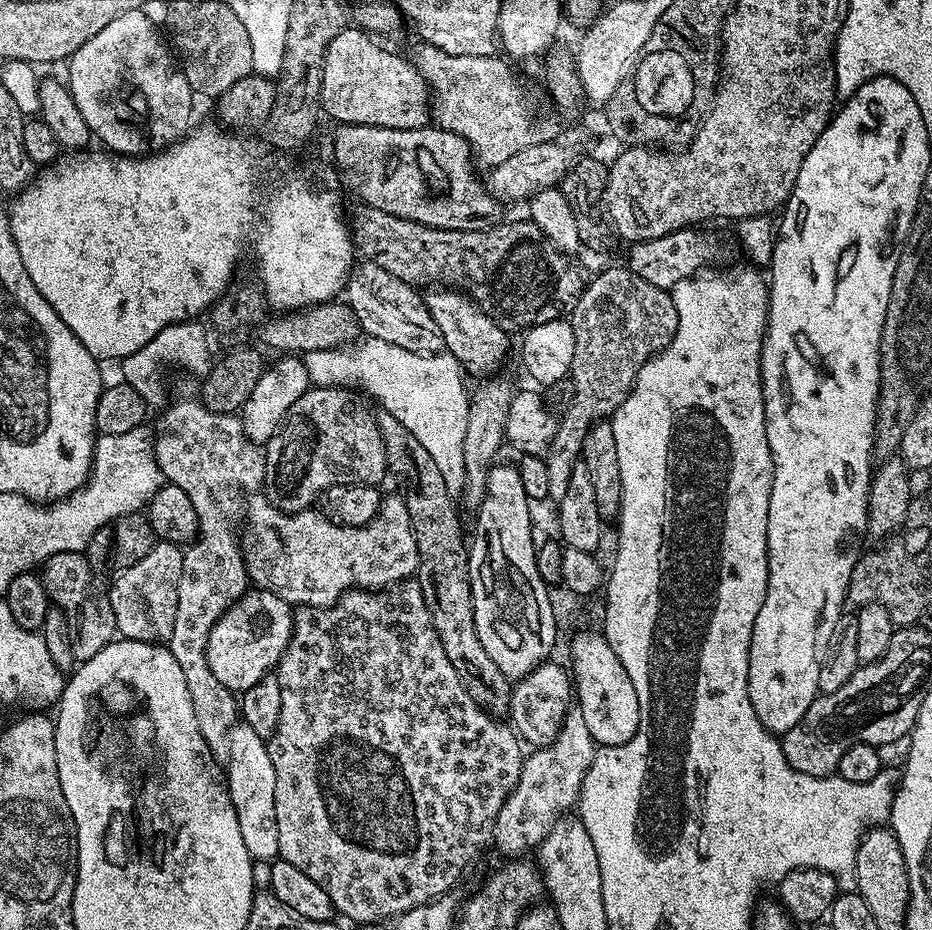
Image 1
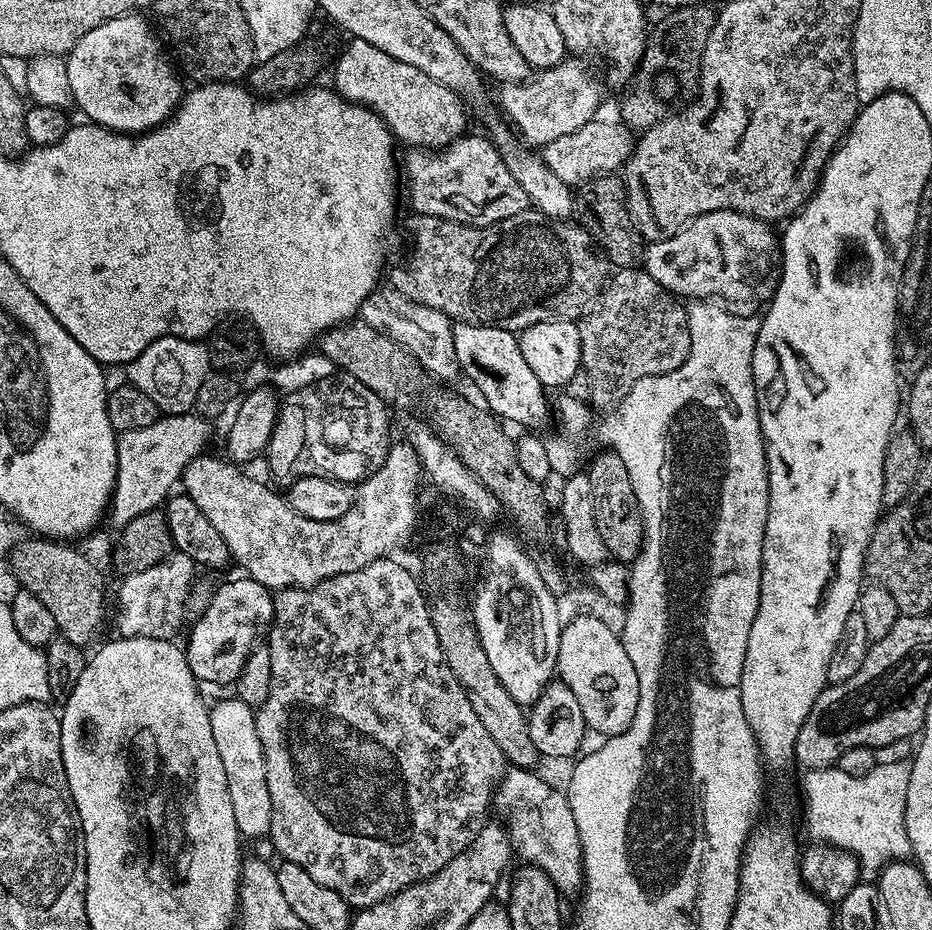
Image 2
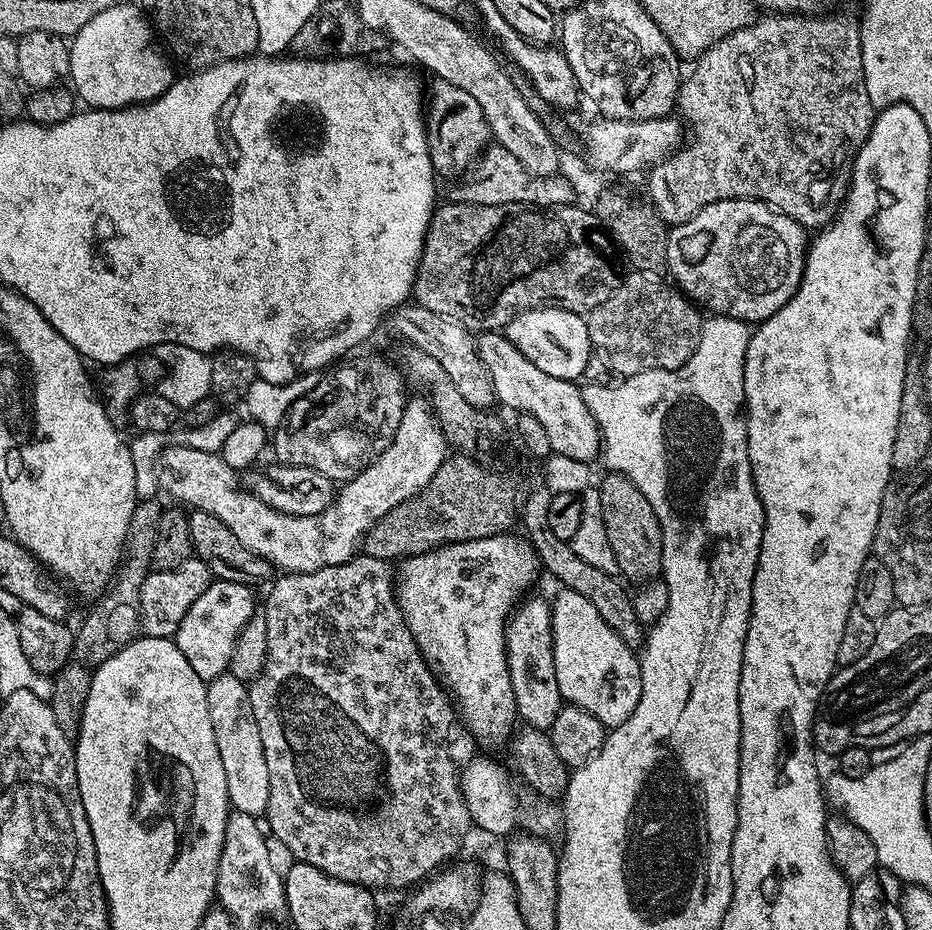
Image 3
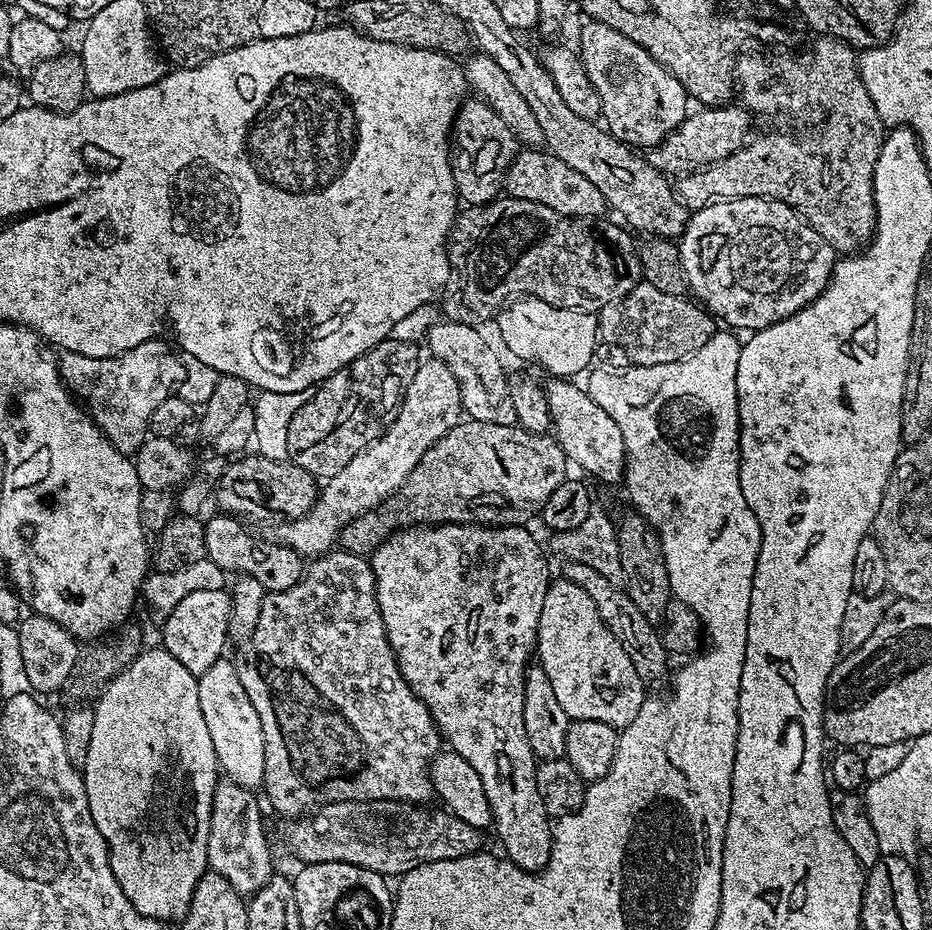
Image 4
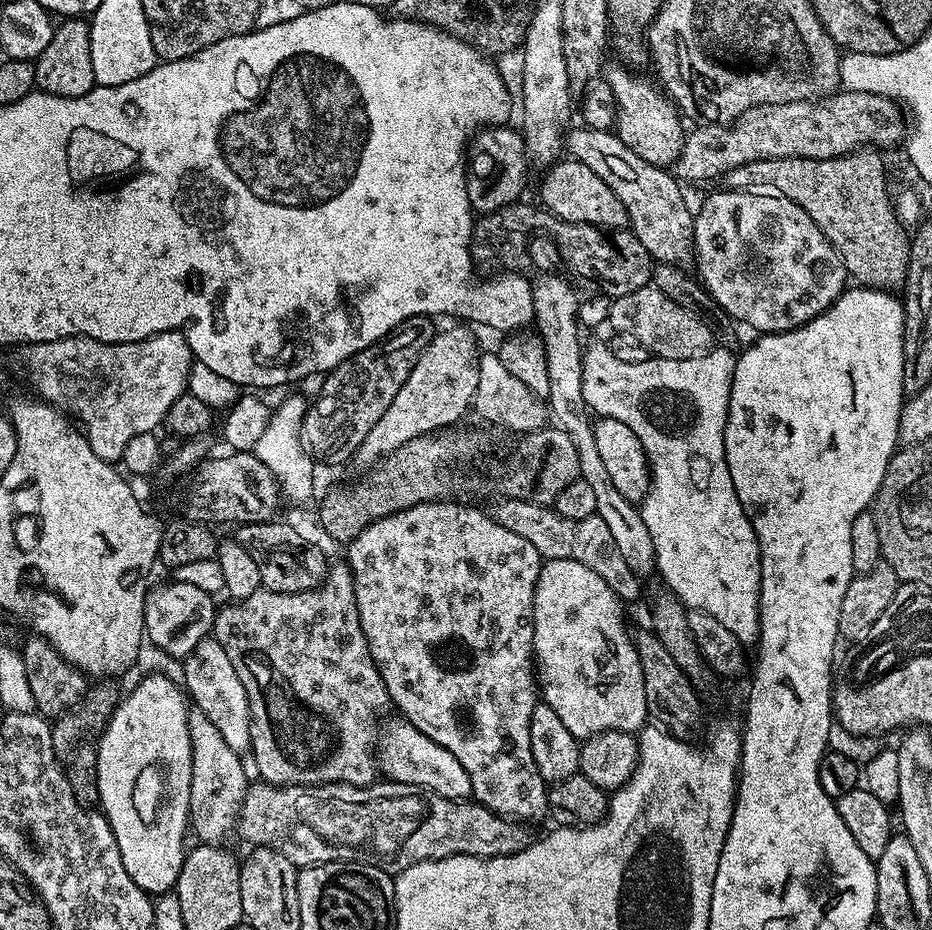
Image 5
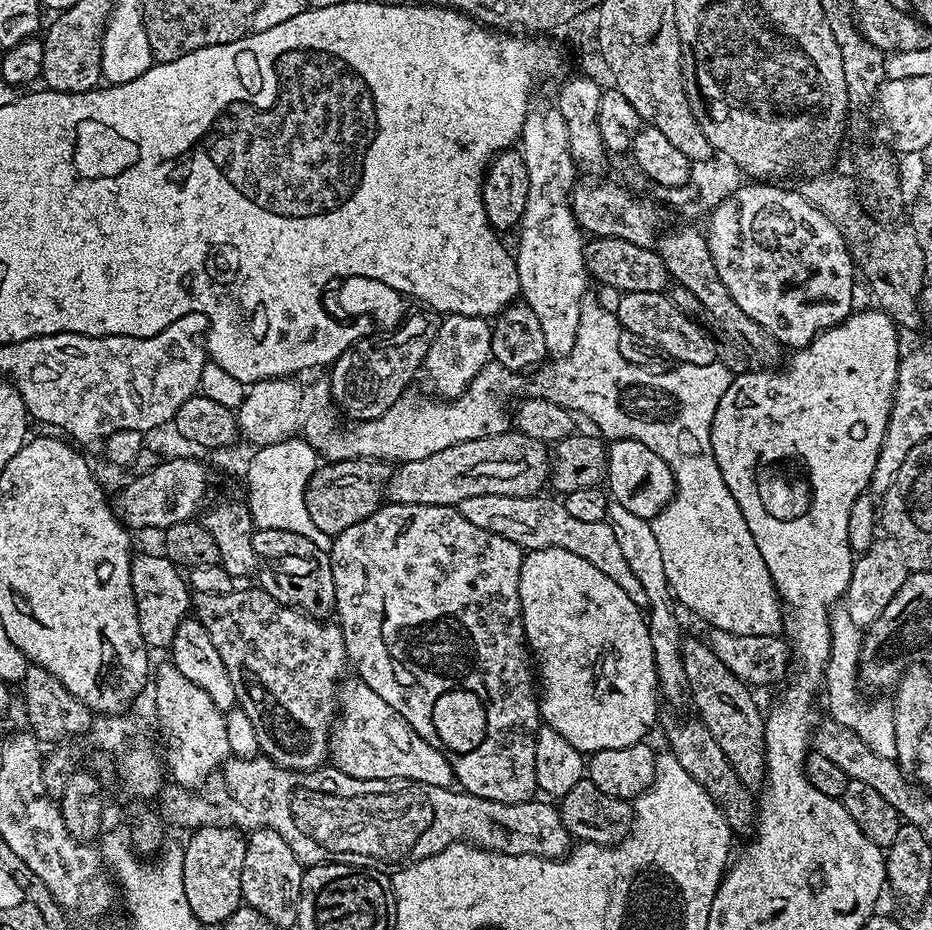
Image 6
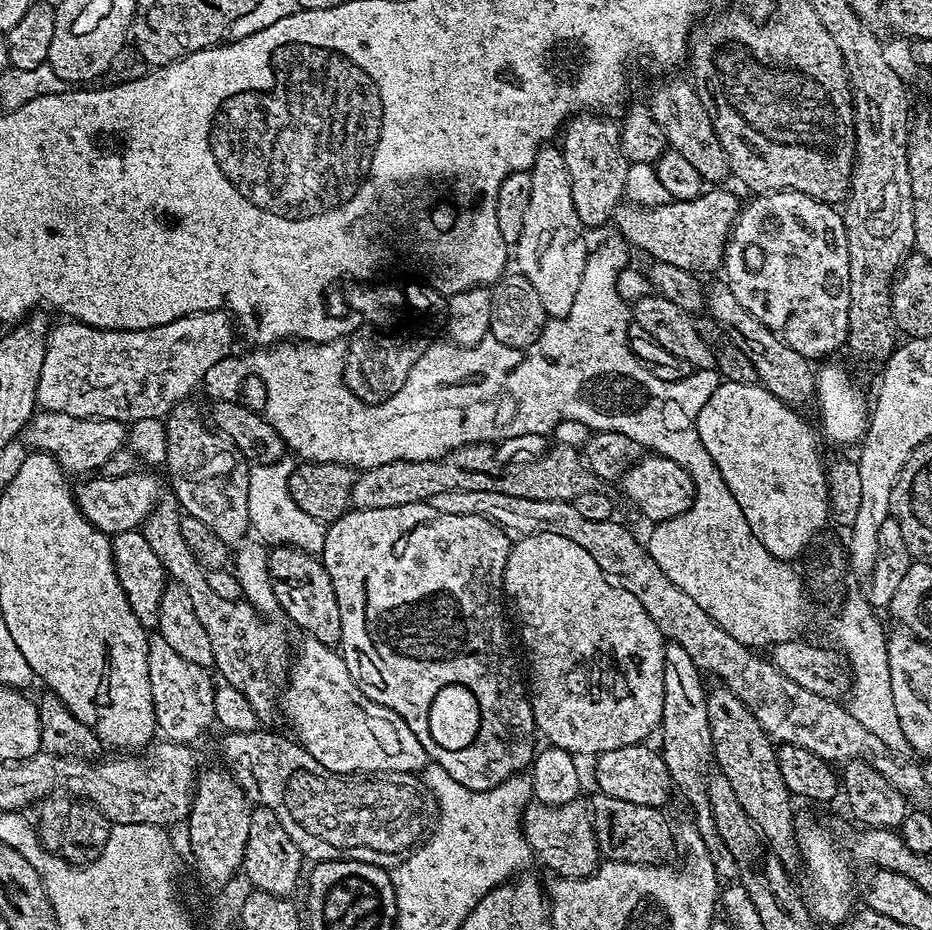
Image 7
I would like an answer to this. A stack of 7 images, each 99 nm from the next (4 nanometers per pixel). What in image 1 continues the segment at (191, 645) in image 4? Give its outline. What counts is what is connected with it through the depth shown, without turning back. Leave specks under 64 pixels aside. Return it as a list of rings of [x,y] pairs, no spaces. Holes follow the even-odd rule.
[[[265,588],[249,590],[244,593],[242,599],[235,600],[224,611],[222,618],[218,618],[218,622],[214,622],[214,626],[210,630],[210,638],[206,642],[206,662],[210,666],[214,678],[218,678],[218,682],[222,682],[222,686],[229,688],[232,693],[242,694],[246,690],[250,690],[250,686],[254,686],[254,682],[269,675],[280,663],[282,654],[292,637],[293,611],[293,605],[278,598],[278,594],[266,591]]]

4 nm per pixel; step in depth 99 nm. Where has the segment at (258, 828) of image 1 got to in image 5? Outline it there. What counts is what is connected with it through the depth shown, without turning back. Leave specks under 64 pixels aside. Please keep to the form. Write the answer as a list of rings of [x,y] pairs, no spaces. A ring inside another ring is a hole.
[[[209,638],[198,642],[195,652],[183,657],[182,664],[184,664],[182,684],[195,711],[204,714],[214,724],[214,730],[218,730],[218,734],[222,736],[230,750],[239,754],[247,753],[252,743],[250,706],[246,690],[238,679],[230,658],[226,658],[226,650],[222,650],[217,640]]]

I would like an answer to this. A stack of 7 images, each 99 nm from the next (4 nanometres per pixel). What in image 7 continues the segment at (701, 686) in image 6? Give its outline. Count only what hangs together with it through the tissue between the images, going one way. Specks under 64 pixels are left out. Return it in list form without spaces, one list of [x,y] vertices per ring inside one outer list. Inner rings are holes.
[[[716,686],[716,689],[708,692],[708,717],[710,718],[715,767],[723,771],[734,790],[734,795],[738,797],[742,810],[746,810],[746,814],[750,814],[750,818],[758,826],[760,833],[764,835],[764,840],[771,846],[772,853],[783,862],[784,867],[789,870],[801,867],[798,824],[797,821],[792,821],[794,797],[789,792],[786,782],[782,782],[782,770],[778,770],[777,745],[772,737],[766,734],[766,730],[762,730],[758,718],[754,718],[754,714],[750,714],[750,710],[744,705],[742,698],[738,698],[738,694],[734,694],[728,688]]]

